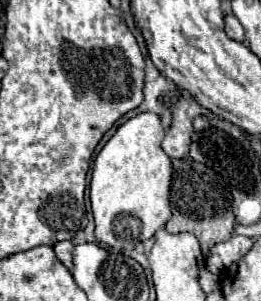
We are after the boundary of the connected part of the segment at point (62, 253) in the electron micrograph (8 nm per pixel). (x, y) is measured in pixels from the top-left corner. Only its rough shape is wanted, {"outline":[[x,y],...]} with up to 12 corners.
{"outline":[[59,241],[55,247],[57,259],[73,267],[73,243]]}

